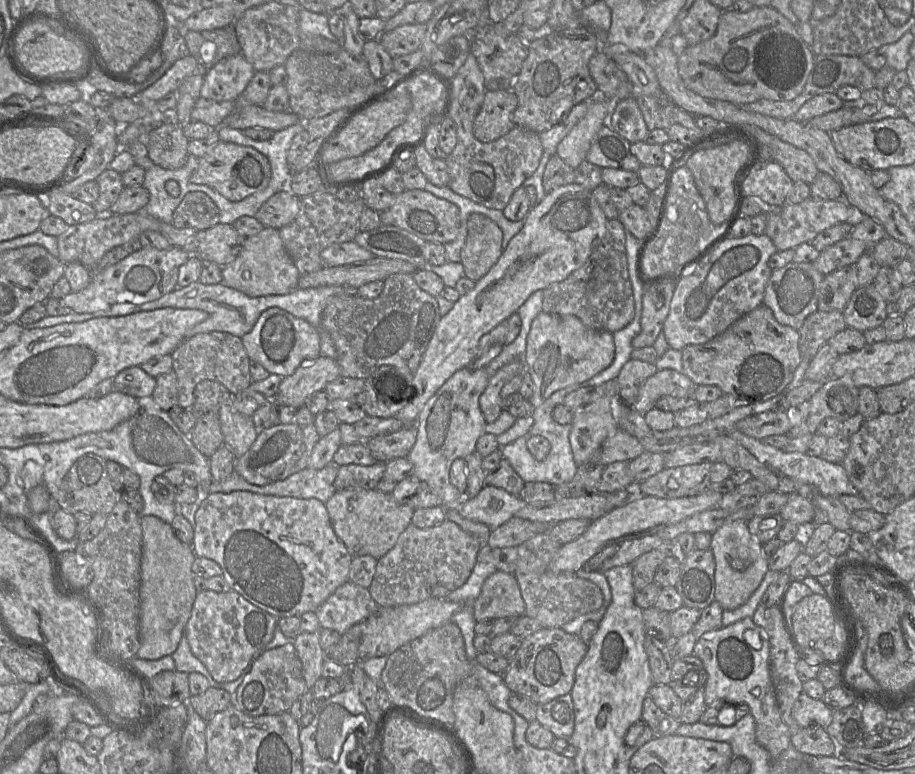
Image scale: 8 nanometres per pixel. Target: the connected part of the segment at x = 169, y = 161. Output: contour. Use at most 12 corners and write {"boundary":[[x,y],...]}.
{"boundary":[[173,119],[146,136],[154,165],[176,170],[186,164],[188,143]]}

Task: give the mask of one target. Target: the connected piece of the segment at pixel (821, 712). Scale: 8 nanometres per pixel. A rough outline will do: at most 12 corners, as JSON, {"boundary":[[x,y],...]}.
{"boundary":[[802,692],[792,715],[800,728],[826,729],[833,710]]}

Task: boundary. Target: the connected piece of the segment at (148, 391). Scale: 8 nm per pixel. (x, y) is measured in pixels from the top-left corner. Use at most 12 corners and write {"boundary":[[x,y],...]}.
{"boundary":[[140,366],[126,368],[112,380],[115,391],[151,400],[156,378]]}

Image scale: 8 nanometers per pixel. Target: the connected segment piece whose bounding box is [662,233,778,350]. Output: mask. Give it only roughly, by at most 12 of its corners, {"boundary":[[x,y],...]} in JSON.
{"boundary":[[765,233],[722,242],[676,285],[669,347],[706,343],[763,303]]}

